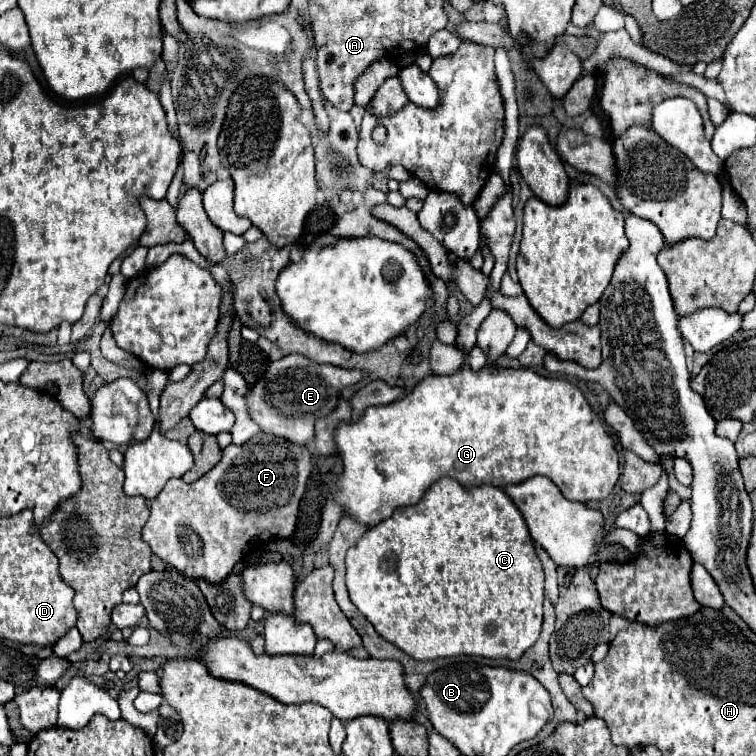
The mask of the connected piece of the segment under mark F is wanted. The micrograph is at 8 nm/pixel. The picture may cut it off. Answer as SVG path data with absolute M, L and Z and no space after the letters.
M258 433L254 435L250 441L246 441L244 445L228 445L222 453L222 459L216 467L212 467L204 477L200 477L198 481L194 483L184 483L182 479L170 479L164 489L158 493L158 497L154 499L152 503L152 509L150 509L150 519L146 521L144 529L142 529L142 539L150 545L152 553L158 555L166 565L178 569L180 573L184 573L186 577L190 579L204 579L208 583L218 583L218 581L224 581L232 567L244 557L244 553L250 551L250 545L258 541L258 537L266 537L266 539L272 539L272 537L290 537L294 533L294 527L296 527L296 519L298 519L298 507L300 507L300 499L306 491L306 483L308 483L308 477L312 473L312 451L304 445L296 445L296 443L290 443L282 437L276 437L276 435L270 435L270 433Z

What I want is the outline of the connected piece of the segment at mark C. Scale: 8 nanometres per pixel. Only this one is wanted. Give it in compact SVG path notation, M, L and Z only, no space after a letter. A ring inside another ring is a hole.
M442 477L432 487L426 489L422 499L410 507L398 507L392 517L386 521L370 527L360 541L348 551L346 555L346 587L350 593L352 603L358 611L374 625L374 629L392 645L408 653L418 661L432 661L440 657L454 657L454 655L480 655L492 659L518 659L522 653L532 647L540 635L542 627L542 599L544 599L544 571L534 551L532 537L528 533L526 521L514 501L494 485L480 485L480 487L464 487L450 477Z

